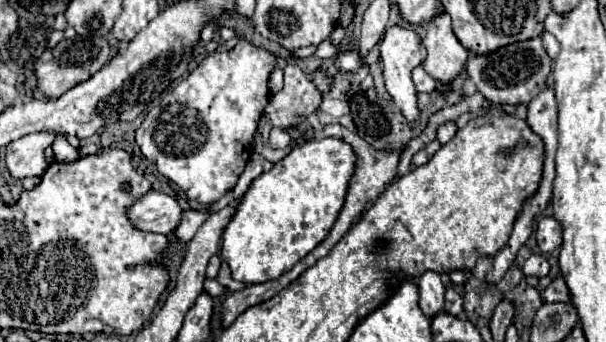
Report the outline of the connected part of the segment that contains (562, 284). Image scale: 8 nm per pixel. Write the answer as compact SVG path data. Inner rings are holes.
M562 275L554 277L552 283L544 289L542 301L570 301L570 291L566 287L566 281Z

